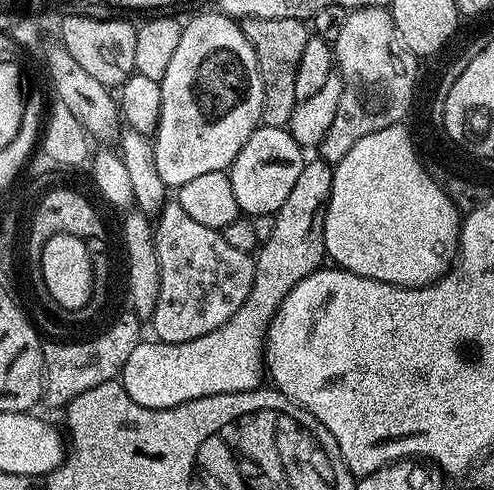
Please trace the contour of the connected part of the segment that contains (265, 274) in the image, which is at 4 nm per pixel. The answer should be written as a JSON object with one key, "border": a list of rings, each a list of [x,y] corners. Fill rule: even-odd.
{"border":[[[322,159],[304,164],[289,199],[274,213],[273,235],[258,246],[255,278],[245,303],[217,331],[185,343],[140,340],[125,363],[121,380],[129,399],[150,409],[172,409],[193,399],[260,388],[265,377],[263,347],[267,328],[279,305],[301,279],[325,261],[323,214],[331,197],[332,166]]]}

